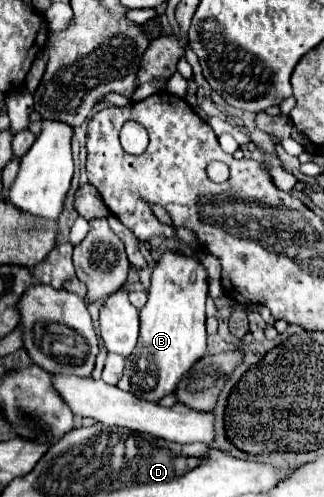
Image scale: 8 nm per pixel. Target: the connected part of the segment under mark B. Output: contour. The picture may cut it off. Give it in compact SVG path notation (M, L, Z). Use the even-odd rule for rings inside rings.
M166 252L152 272L148 302L140 310L140 338L134 352L126 358L124 374L116 384L120 390L138 396L140 400L158 402L172 394L186 372L206 356L206 270L196 258Z

